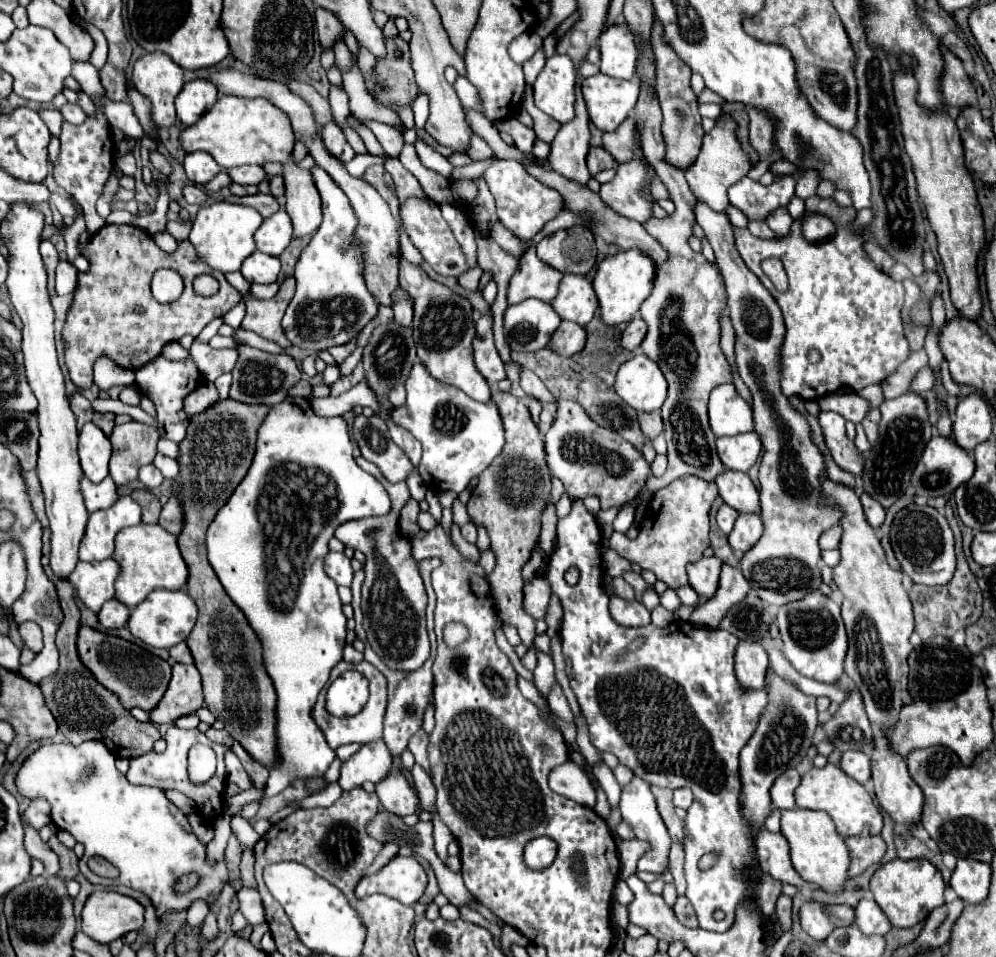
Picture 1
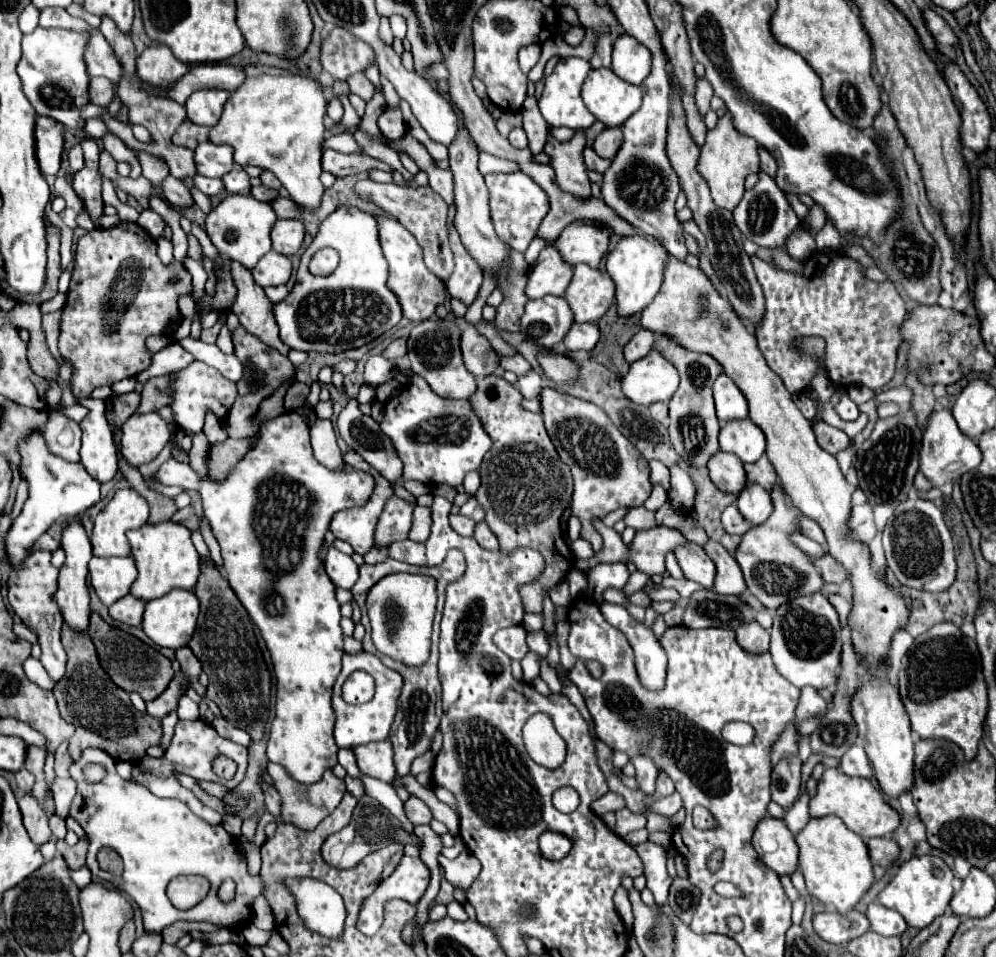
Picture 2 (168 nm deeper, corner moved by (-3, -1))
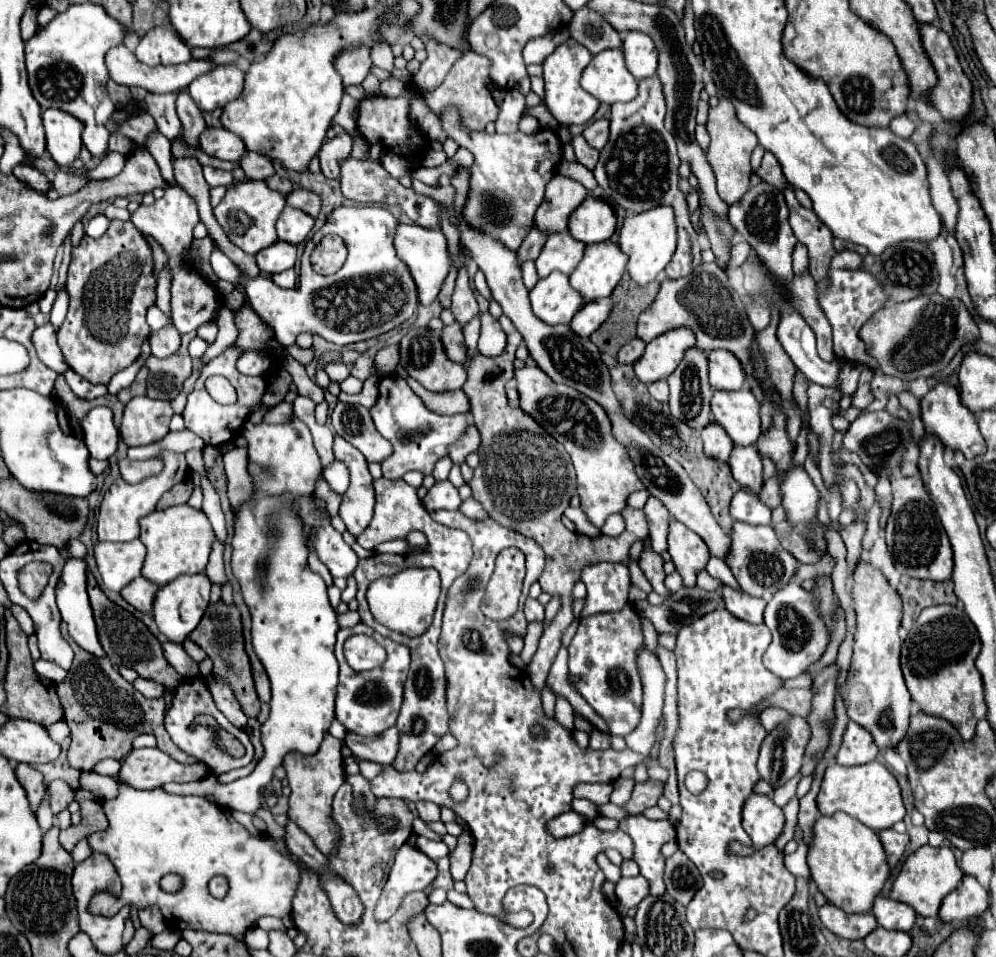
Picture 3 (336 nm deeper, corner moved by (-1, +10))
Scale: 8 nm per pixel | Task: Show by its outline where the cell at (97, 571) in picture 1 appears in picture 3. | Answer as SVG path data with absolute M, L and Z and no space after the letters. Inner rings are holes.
M141 540L121 544L97 542L93 552L103 584L113 592L119 592L141 574L141 566L145 560L145 546Z

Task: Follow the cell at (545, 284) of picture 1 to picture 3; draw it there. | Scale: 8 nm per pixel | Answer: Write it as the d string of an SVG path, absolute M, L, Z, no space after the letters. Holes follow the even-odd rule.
M555 232L547 238L545 246L541 248L539 258L535 260L535 268L539 278L549 276L553 270L559 270L563 274L571 274L579 260L583 258L583 248L579 240L573 240L569 232Z

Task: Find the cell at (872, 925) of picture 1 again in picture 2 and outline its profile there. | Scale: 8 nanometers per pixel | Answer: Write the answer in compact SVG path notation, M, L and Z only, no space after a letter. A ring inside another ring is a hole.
M871 903L865 915L871 921L871 931L875 931L879 935L897 935L899 937L907 929L907 923L899 913L891 911L879 903Z

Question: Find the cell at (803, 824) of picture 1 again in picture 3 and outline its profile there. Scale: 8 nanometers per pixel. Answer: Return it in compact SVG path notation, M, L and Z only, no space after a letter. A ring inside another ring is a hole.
M845 812L817 818L813 824L813 840L807 850L807 864L819 892L849 914L871 910L875 896L881 892L889 876L889 864L879 836Z

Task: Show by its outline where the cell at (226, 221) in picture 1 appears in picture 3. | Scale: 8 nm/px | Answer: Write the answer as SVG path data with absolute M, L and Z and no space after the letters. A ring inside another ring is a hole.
M245 180L245 182L237 182L227 188L227 194L219 202L219 206L213 208L213 214L235 246L239 246L247 254L257 254L259 250L267 248L269 244L277 240L275 222L283 208L285 208L283 194L271 190L265 182Z

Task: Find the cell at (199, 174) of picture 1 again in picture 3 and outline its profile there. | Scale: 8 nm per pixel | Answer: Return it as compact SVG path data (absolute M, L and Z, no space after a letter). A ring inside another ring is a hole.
M207 128L199 136L199 148L219 160L239 160L245 152L243 140L225 128Z

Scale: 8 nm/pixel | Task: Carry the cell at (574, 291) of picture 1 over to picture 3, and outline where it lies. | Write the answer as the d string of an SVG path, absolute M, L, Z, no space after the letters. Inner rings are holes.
M589 244L585 246L581 262L569 276L569 282L583 296L583 302L607 298L625 274L625 264L627 256L617 244Z

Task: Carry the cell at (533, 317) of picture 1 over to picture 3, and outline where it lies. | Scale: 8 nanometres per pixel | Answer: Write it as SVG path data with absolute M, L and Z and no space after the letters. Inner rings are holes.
M553 272L541 278L529 292L533 314L549 326L569 324L573 314L583 306L581 294L569 286L569 278L561 272Z

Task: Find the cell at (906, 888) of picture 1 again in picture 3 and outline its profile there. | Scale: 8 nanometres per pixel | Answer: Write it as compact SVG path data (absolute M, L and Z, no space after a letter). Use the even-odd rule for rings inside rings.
M925 844L907 856L905 864L901 866L901 872L897 874L897 878L891 886L891 898L899 900L903 904L909 904L919 916L937 916L943 898L957 888L961 876L963 876L963 872L959 870L951 848L945 848L945 846L933 848L933 846Z

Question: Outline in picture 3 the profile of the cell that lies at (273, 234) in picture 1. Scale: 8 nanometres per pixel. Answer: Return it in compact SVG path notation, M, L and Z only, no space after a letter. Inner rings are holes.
M285 206L285 210L281 212L279 220L277 220L277 238L289 244L299 244L307 238L307 234L311 232L315 220L305 214L303 210Z

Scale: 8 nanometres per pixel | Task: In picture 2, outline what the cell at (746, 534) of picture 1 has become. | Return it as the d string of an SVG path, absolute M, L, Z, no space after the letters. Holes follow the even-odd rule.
M747 483L737 495L737 507L745 515L745 519L749 519L755 525L761 525L773 513L771 493L757 483Z

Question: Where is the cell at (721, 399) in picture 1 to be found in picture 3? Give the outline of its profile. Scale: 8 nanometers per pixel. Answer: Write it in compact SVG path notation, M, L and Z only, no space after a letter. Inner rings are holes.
M727 350L709 352L709 380L713 390L743 390L745 372L741 362Z

